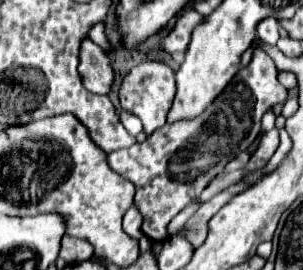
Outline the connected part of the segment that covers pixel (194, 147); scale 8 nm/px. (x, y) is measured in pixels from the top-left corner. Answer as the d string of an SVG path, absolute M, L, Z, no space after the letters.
M255 50L249 66L237 72L237 76L231 80L231 84L219 94L219 98L201 116L197 116L193 120L179 120L175 124L165 124L163 128L149 134L145 142L141 142L141 144L137 142L131 148L111 152L109 166L123 178L131 180L137 188L135 204L139 206L139 210L143 214L143 226L141 226L143 234L153 242L163 242L167 238L167 224L191 200L195 200L215 176L219 176L225 170L229 160L233 160L239 152L251 148L251 144L255 142L255 138L261 132L261 116L265 114L265 110L275 106L277 102L285 102L285 100L287 100L287 90L277 82L275 62L271 60L271 56L267 56L267 52Z

